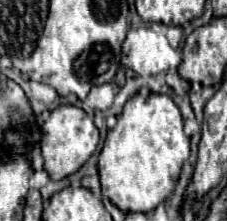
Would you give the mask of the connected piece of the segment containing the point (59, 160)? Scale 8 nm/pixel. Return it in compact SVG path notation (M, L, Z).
M57 106L41 126L41 152L45 160L45 170L51 176L51 180L63 180L65 176L77 172L95 152L97 144L99 130L93 124L93 118L77 106Z

